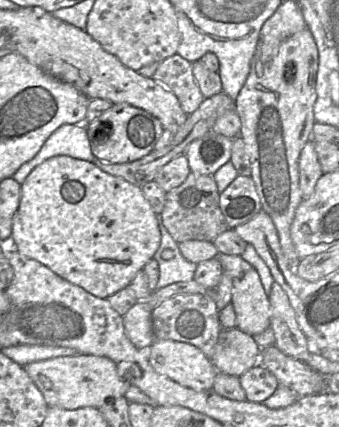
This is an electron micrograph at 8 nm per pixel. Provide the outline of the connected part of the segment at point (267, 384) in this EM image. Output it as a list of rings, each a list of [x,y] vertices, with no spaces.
[[[256,364],[240,376],[240,384],[246,399],[255,403],[264,402],[280,386],[276,377],[261,364]]]

